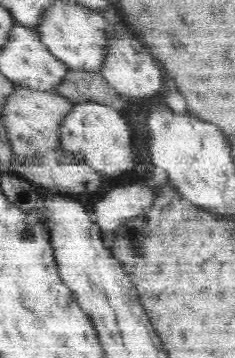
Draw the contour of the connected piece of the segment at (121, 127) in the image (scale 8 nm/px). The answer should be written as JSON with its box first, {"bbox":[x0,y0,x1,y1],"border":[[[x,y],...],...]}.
{"bbox":[61,102,136,175],"border":[[[96,102],[75,104],[74,111],[63,123],[62,132],[64,139],[61,148],[80,156],[79,158],[84,159],[95,171],[102,171],[106,175],[120,175],[136,165],[134,139],[128,119],[108,105]]]}

